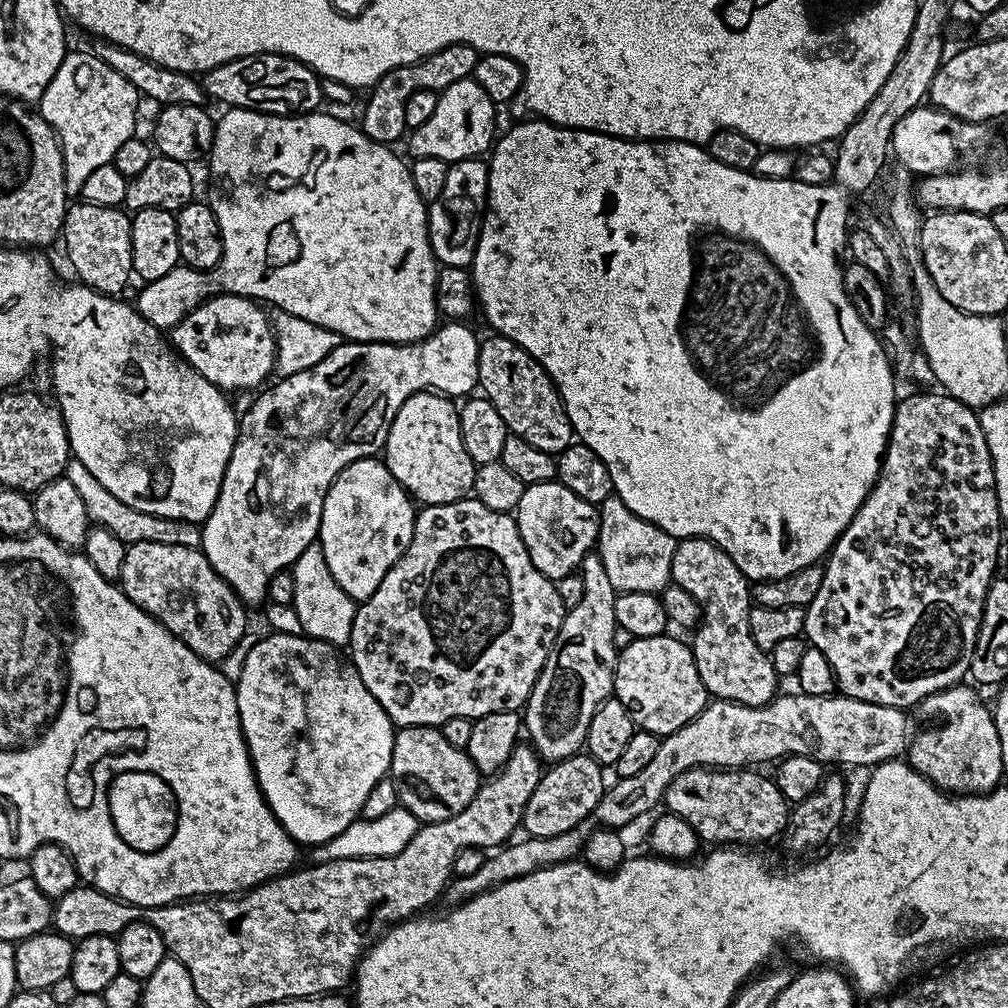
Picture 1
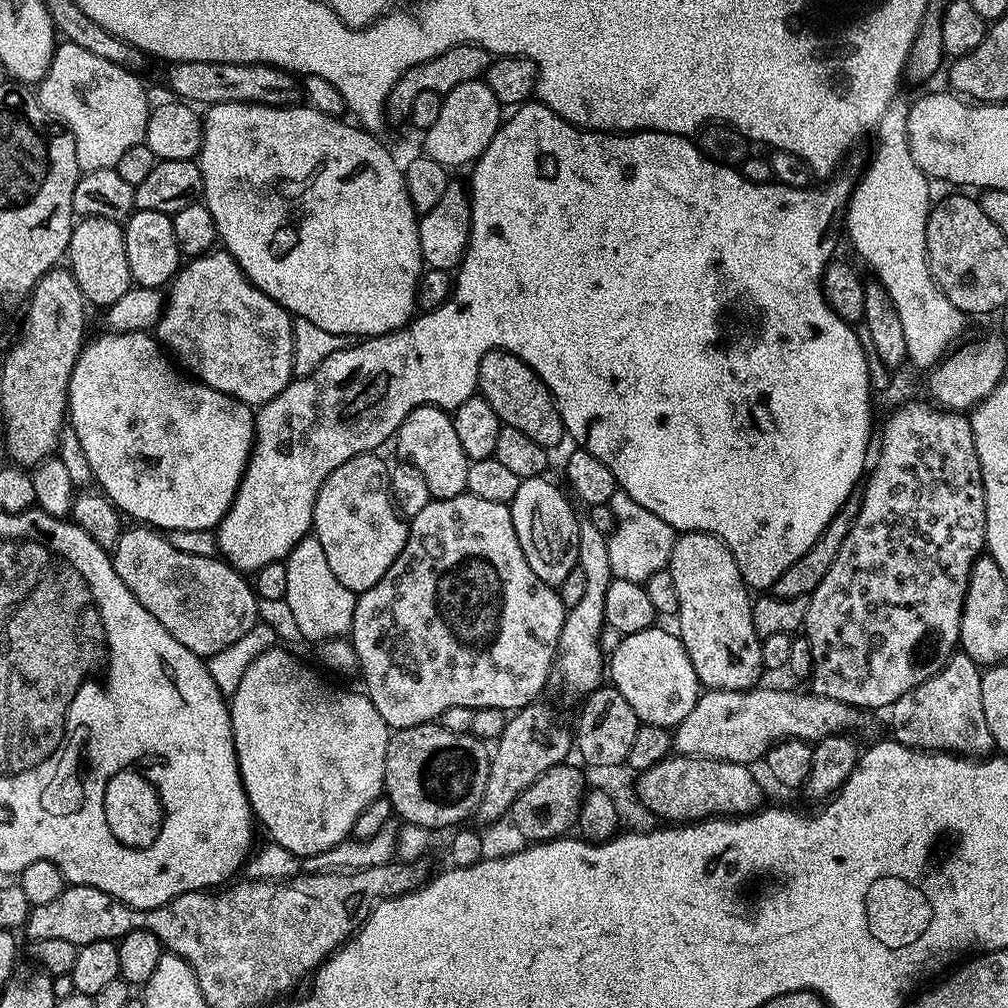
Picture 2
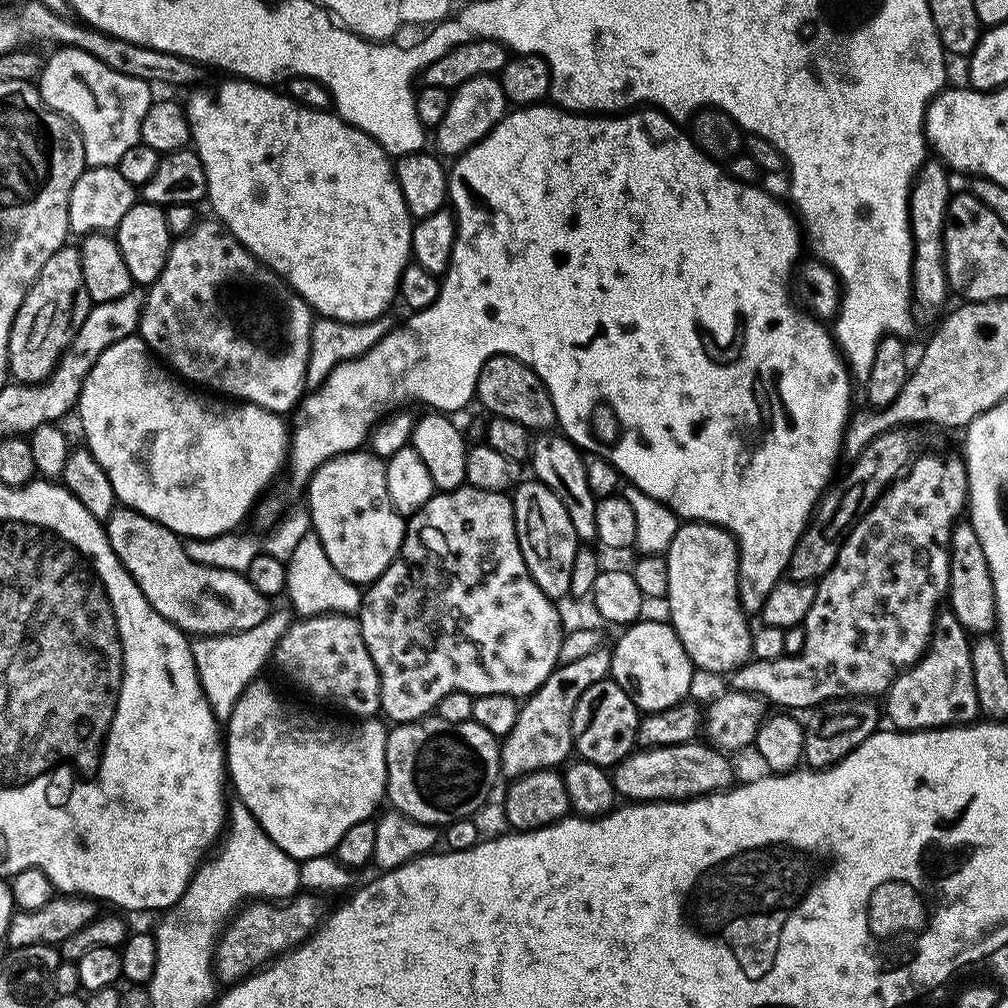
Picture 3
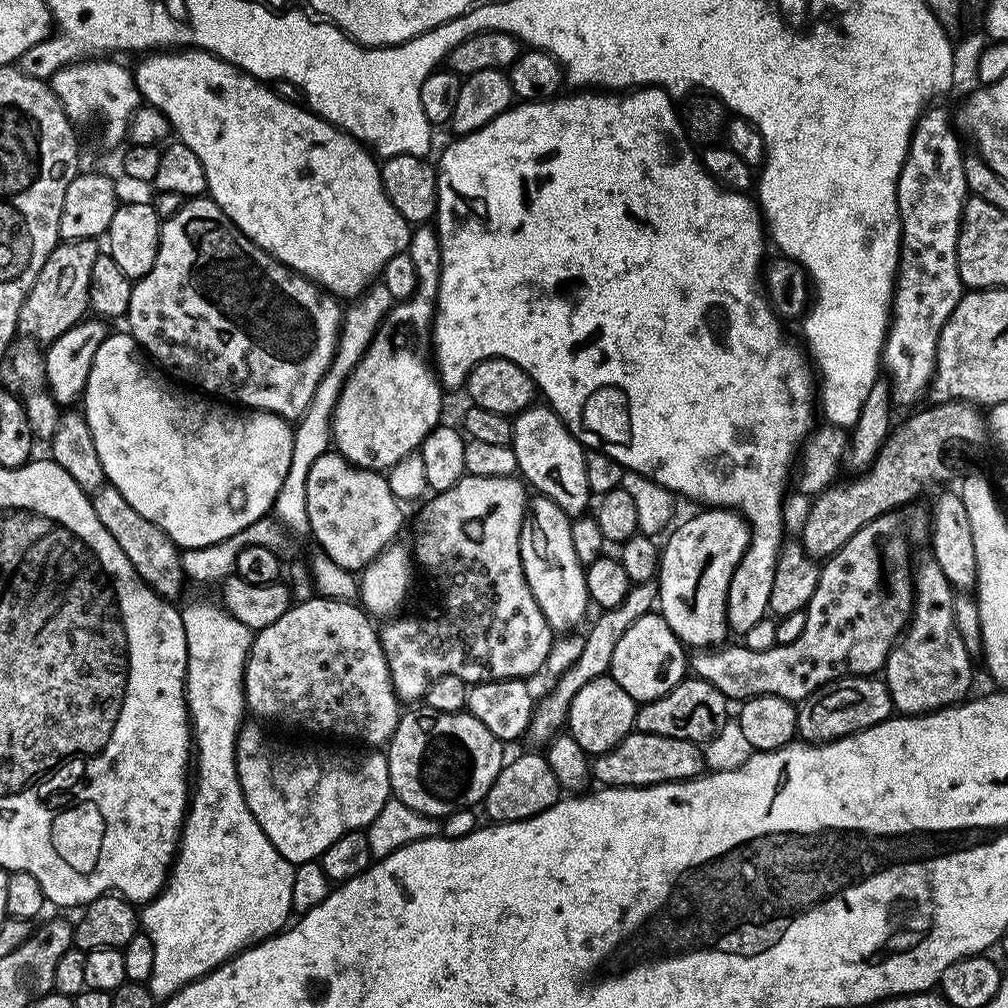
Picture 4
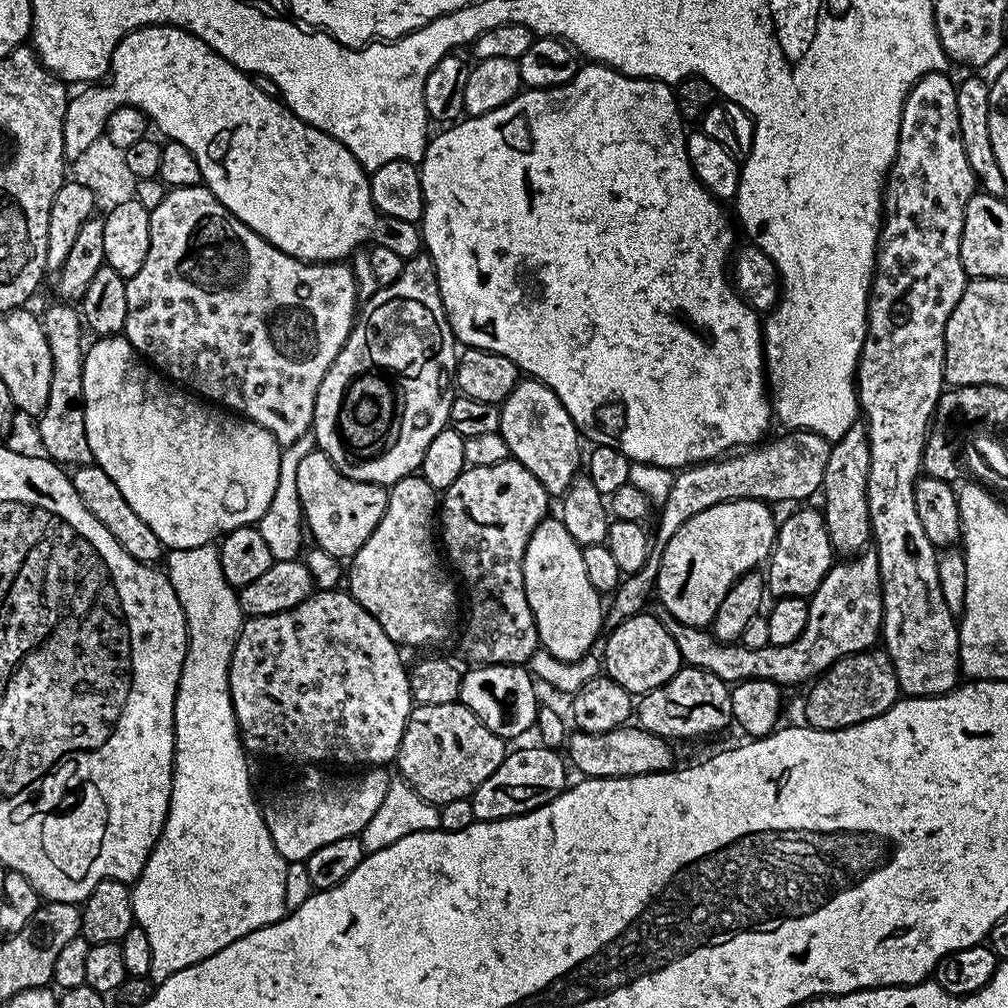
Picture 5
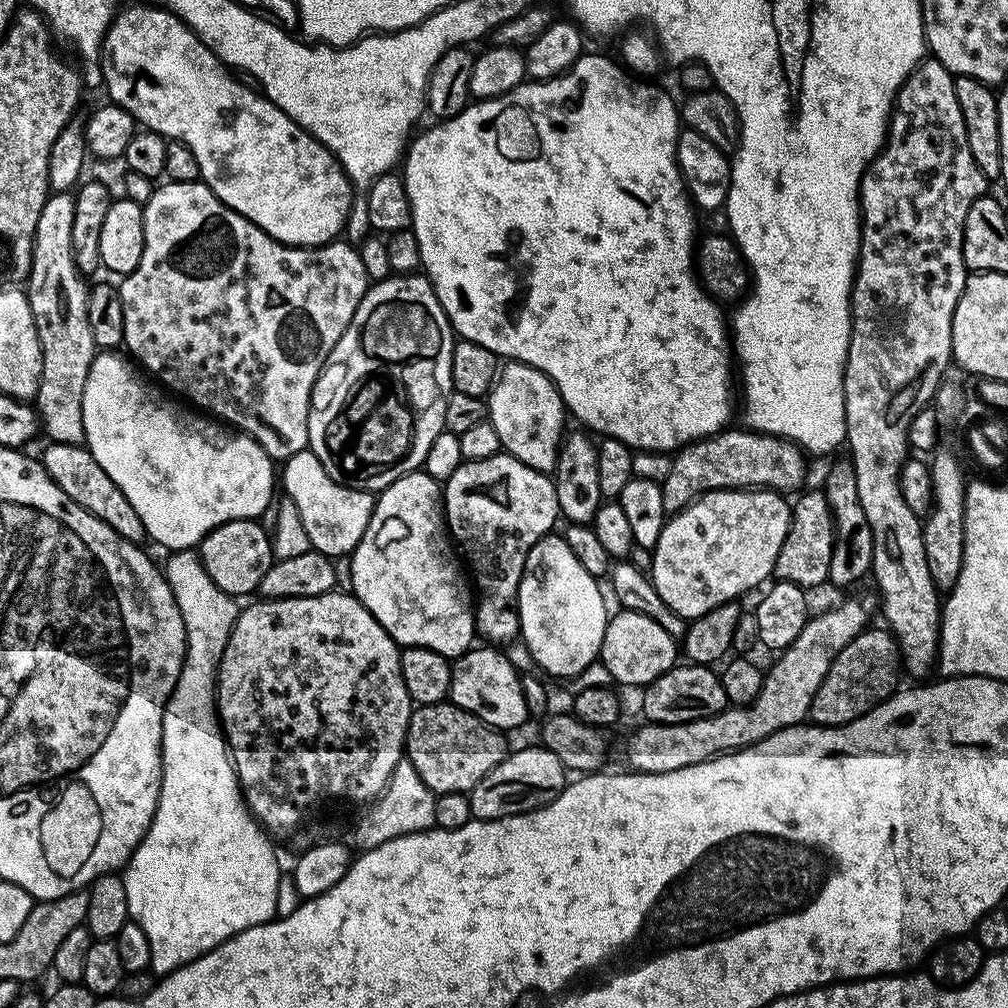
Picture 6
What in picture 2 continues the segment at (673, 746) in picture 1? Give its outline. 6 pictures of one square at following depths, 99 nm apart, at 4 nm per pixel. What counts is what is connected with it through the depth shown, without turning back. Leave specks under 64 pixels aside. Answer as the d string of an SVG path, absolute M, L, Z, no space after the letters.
M763 686L747 688L744 692L721 688L701 691L694 710L674 729L675 751L681 756L705 756L752 766L759 756L767 757L768 749L777 742L815 742L827 736L851 733L851 728L865 728L867 715L861 709L804 692Z

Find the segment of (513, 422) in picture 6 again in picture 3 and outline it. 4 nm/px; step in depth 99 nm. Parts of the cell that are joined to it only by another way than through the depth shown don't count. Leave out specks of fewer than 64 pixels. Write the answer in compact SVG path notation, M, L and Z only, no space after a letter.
M540 434L532 441L530 465L537 481L546 485L562 506L566 506L566 514L570 514L570 526L574 526L577 541L592 542L597 539L598 514L596 513L597 497L586 482L586 468L581 449L577 448L563 434Z

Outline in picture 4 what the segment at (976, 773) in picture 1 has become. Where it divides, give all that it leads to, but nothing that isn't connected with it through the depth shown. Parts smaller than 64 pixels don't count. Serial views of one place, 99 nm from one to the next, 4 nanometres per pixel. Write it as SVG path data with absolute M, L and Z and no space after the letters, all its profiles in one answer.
M931 558L917 563L914 568L912 582L912 617L903 636L897 640L884 663L882 678L890 690L893 709L901 716L921 716L927 712L936 712L939 708L950 708L969 699L972 688L973 657L969 656L966 646L962 642L962 634L958 634L958 626L954 626L954 606L956 596L952 583L938 570L938 562Z

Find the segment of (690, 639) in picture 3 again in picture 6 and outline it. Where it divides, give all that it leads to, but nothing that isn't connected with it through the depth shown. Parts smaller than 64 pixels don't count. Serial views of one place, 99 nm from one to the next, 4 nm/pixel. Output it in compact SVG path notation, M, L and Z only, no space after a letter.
M723 488L707 492L681 512L669 515L664 521L662 534L658 534L655 548L650 552L650 579L658 594L662 594L662 602L691 622L723 604L739 601L743 592L758 587L767 576L771 577L778 550L782 550L782 542L788 533L788 521L792 518L789 501L784 500L787 499L781 493L769 492L767 488Z

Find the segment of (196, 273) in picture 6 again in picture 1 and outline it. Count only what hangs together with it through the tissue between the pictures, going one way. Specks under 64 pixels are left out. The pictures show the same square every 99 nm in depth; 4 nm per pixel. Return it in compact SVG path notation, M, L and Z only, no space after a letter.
M231 294L212 296L208 300L203 300L193 312L186 314L182 322L178 322L176 328L171 329L170 343L179 352L181 358L190 366L194 366L194 370L198 370L198 374L202 374L202 378L206 378L206 382L210 382L215 388L228 394L244 392L247 388L259 389L265 383L263 380L268 375L273 375L276 366L273 321L269 313L266 314L263 310L265 311L257 301L247 296Z

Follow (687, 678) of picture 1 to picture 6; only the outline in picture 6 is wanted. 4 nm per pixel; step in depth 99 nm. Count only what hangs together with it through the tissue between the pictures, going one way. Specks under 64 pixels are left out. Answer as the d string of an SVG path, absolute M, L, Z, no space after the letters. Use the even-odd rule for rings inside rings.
M617 611L609 619L602 646L600 647L599 663L610 670L613 681L620 684L653 684L662 674L666 674L677 663L678 644L673 636L666 634L654 618L646 618L646 614L637 612ZM620 683L620 684L619 684Z

